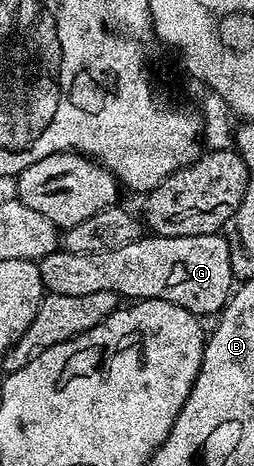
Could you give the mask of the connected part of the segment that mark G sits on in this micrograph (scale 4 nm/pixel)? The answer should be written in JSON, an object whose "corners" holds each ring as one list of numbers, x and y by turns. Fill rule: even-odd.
{"corners":[[219,232,209,234,193,234,192,236,157,236,144,234,137,242,129,246,121,246,121,250,109,250,105,254,73,254,56,250,38,261,39,273,44,289,50,294,97,294,101,290,109,290,120,298,131,296,136,300,164,300,173,302,173,306,181,306,195,316,214,317,223,311,231,299,237,281,233,274,233,262,229,260,229,242,226,235]]}

